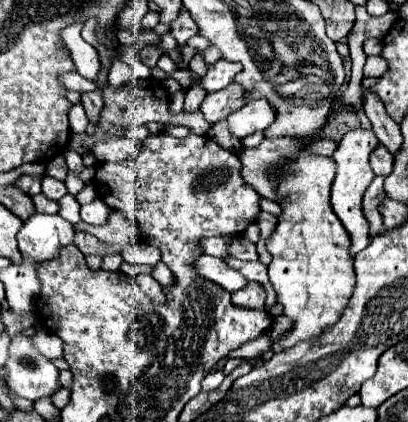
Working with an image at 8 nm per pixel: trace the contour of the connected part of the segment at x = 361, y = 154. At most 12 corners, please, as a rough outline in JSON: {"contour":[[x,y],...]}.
{"contour":[[371,129],[341,139],[331,205],[357,255],[371,241],[361,211],[379,145]]}

